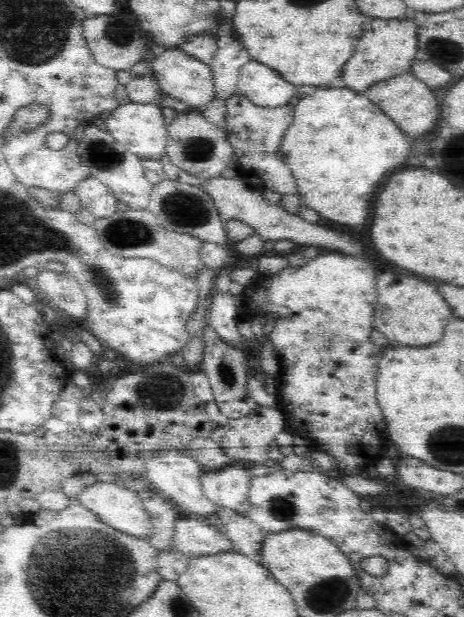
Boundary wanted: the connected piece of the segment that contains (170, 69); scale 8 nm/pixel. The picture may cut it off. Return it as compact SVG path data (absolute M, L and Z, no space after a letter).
M166 48L164 53L148 60L151 73L159 83L162 94L181 100L186 108L206 105L213 100L215 85L211 67L207 63L185 53L179 48Z

